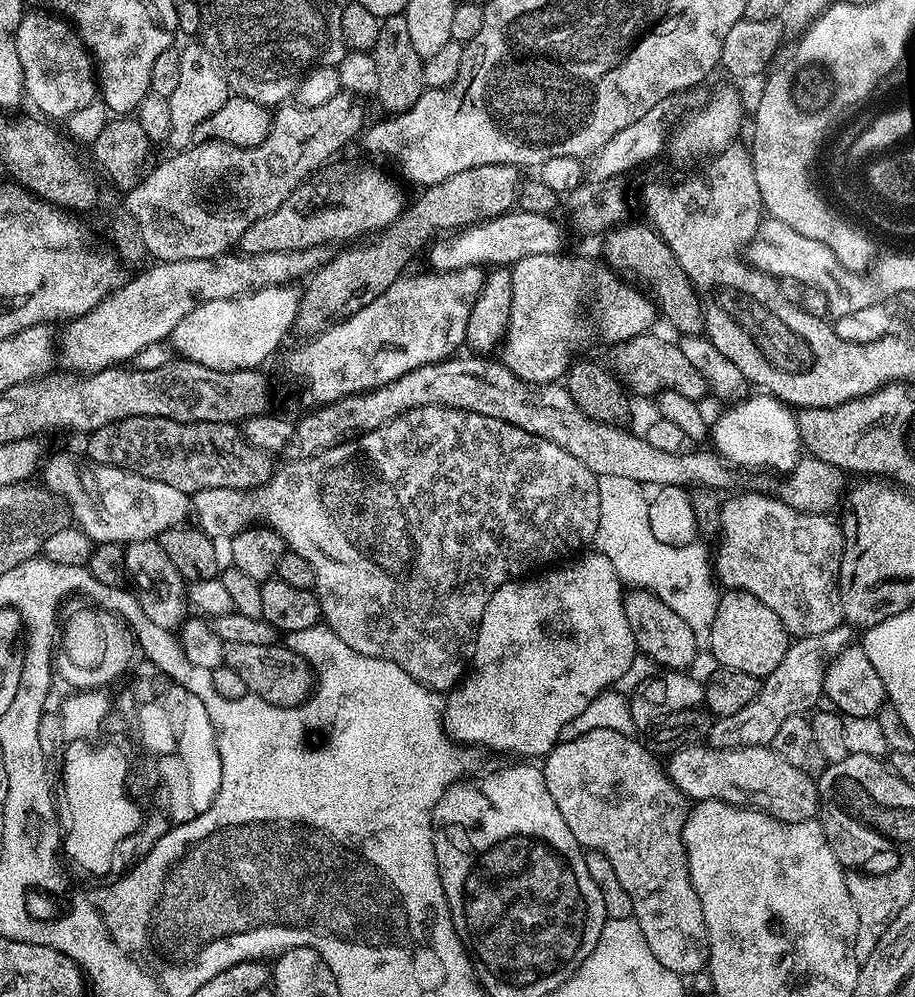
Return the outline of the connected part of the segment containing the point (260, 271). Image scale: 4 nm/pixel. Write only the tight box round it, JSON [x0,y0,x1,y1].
[62,244,332,374]

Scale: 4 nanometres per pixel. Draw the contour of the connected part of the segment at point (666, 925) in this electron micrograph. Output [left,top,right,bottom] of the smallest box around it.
[542,729,708,978]

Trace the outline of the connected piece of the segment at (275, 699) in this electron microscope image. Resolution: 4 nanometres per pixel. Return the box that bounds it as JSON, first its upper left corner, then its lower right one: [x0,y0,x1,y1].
[224,642,314,707]

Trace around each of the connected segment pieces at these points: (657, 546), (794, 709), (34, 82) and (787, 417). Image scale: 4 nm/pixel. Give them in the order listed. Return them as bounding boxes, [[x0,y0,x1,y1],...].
[[594,476,718,637],[710,626,853,748],[16,10,98,118],[710,394,802,474]]

